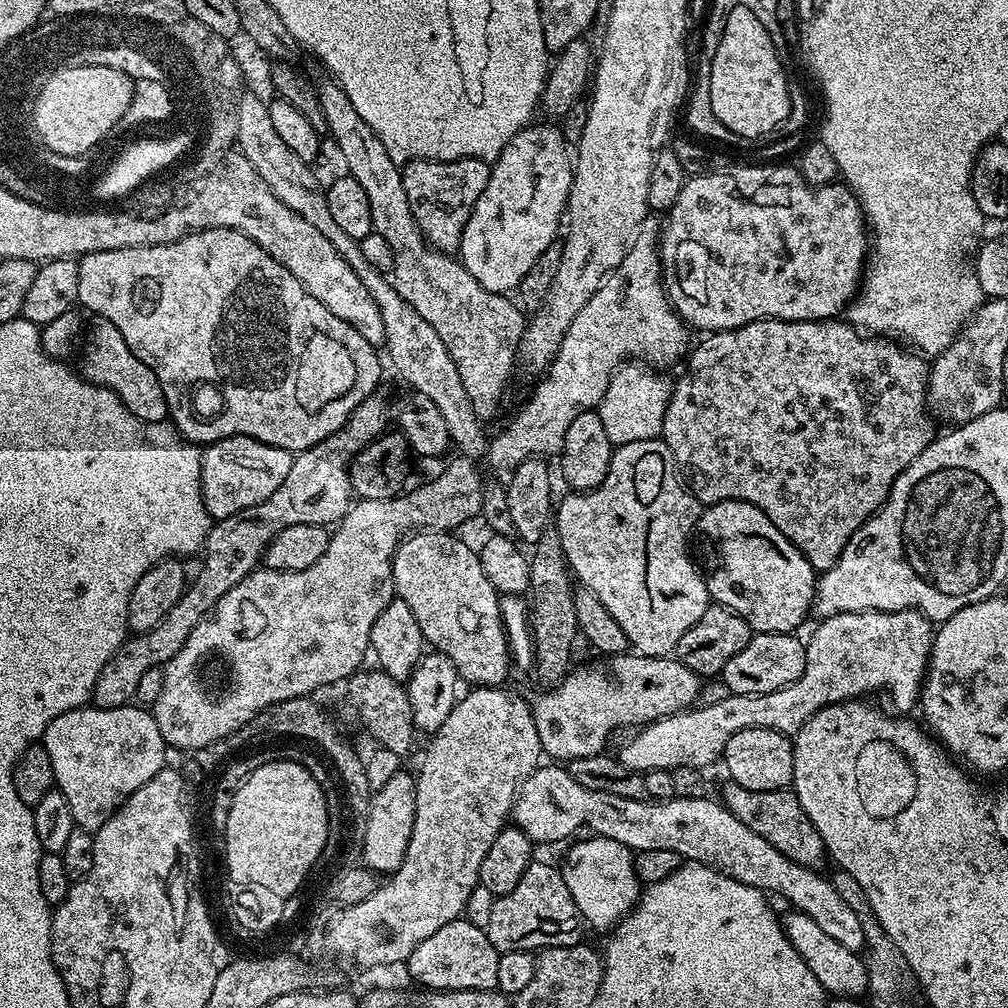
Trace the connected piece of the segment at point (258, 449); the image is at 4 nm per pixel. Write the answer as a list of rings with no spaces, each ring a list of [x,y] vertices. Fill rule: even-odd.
[[[231,436],[222,438],[207,445],[200,454],[200,497],[208,515],[219,522],[230,518],[230,514],[238,514],[238,510],[246,510],[250,506],[258,506],[282,486],[286,474],[290,474],[293,453],[282,450],[278,446],[270,446],[266,442],[258,442],[249,436]]]

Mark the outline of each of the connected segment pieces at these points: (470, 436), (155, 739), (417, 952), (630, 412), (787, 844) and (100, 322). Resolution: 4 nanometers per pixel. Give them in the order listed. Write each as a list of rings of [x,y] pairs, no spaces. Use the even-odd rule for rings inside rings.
[[[244,90],[239,93],[235,106],[237,110],[235,147],[246,158],[246,162],[250,162],[254,170],[258,170],[262,182],[270,186],[272,193],[282,202],[286,202],[290,210],[302,214],[302,218],[306,218],[306,222],[310,222],[314,230],[319,230],[326,238],[326,242],[330,242],[330,246],[334,246],[334,250],[338,250],[338,254],[346,258],[350,270],[354,270],[362,286],[370,290],[370,298],[374,298],[382,314],[383,347],[388,348],[388,356],[392,359],[397,374],[409,384],[412,392],[420,392],[426,398],[430,398],[434,406],[438,406],[438,414],[446,418],[451,443],[455,447],[457,444],[463,455],[469,458],[476,458],[479,452],[481,455],[486,448],[485,425],[474,414],[474,406],[466,394],[466,386],[462,386],[462,378],[458,378],[458,366],[454,366],[454,358],[450,358],[446,346],[442,346],[442,338],[438,338],[434,326],[430,326],[430,322],[426,322],[426,318],[422,318],[422,314],[418,314],[418,310],[414,310],[414,306],[410,306],[410,302],[406,302],[406,298],[402,298],[402,294],[394,290],[391,279],[385,273],[370,266],[370,262],[366,262],[360,249],[360,241],[350,238],[350,234],[345,234],[335,224],[334,217],[330,215],[327,191],[322,184],[320,188],[310,165],[302,162],[302,158],[298,158],[298,154],[290,150],[290,146],[286,146],[282,138],[278,138],[278,134],[274,131],[274,122],[268,113],[266,100],[256,92]]]
[[[132,702],[120,708],[85,706],[58,714],[46,726],[42,743],[54,766],[55,787],[70,805],[76,827],[93,834],[134,790],[166,767],[166,745],[158,722],[147,707]]]
[[[467,918],[451,920],[442,930],[434,930],[426,942],[418,942],[406,961],[406,969],[428,990],[486,990],[496,988],[500,953],[490,942],[487,931]]]
[[[625,362],[612,373],[606,394],[598,409],[606,438],[614,446],[626,442],[655,440],[664,431],[664,415],[670,395],[670,380],[659,376],[657,369],[643,362]]]
[[[731,782],[725,785],[722,803],[730,810],[730,814],[734,814],[734,818],[738,818],[738,822],[750,826],[754,834],[766,838],[766,842],[770,842],[770,846],[786,854],[786,858],[807,868],[819,869],[821,867],[820,863],[826,860],[824,842],[814,822],[810,822],[806,810],[802,810],[802,802],[798,802],[795,792],[788,788],[755,792],[746,790],[746,786],[738,786]]]
[[[95,317],[86,330],[80,348],[79,373],[90,384],[99,388],[106,388],[115,393],[121,402],[140,421],[163,423],[168,416],[168,407],[164,398],[164,391],[157,375],[150,366],[146,366],[130,351],[125,338],[119,333],[118,326],[108,319]]]

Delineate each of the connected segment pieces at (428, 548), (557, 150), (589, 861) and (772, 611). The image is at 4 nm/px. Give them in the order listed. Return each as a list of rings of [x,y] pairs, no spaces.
[[[417,530],[401,539],[392,555],[392,586],[398,599],[414,614],[425,641],[435,651],[448,655],[461,681],[469,680],[472,686],[500,686],[507,681],[504,679],[510,669],[508,635],[500,617],[501,595],[490,586],[490,578],[486,578],[482,570],[479,551],[456,536],[459,535],[451,531]]]
[[[529,123],[502,150],[502,154],[491,165],[492,173],[486,182],[486,190],[478,198],[466,226],[458,249],[458,259],[487,292],[505,294],[519,289],[526,270],[538,262],[542,250],[546,250],[557,239],[556,231],[561,231],[566,216],[568,195],[572,185],[573,161],[570,159],[569,145],[564,143],[564,134],[555,123]]]
[[[595,835],[590,841],[578,841],[571,845],[572,849],[564,856],[564,864],[559,865],[562,878],[566,882],[566,890],[570,890],[570,898],[578,906],[584,916],[585,925],[597,928],[607,933],[615,929],[618,921],[639,900],[642,891],[640,879],[636,877],[636,862],[632,849],[622,846],[622,842],[614,842],[605,836]]]
[[[723,500],[707,505],[701,511],[698,528],[716,543],[720,551],[720,580],[716,576],[707,577],[709,597],[746,618],[753,633],[795,633],[796,627],[807,618],[808,612],[810,616],[813,611],[818,583],[818,573],[810,566],[802,550],[798,550],[798,546],[794,546],[794,542],[790,542],[790,538],[786,538],[786,534],[782,534],[782,530],[778,530],[778,526],[774,526],[774,522],[770,522],[762,510],[758,510],[758,506],[745,500]]]

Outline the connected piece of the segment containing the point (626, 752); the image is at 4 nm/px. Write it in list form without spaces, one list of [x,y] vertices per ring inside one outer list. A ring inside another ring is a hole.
[[[907,608],[906,610],[898,610],[897,612],[843,612],[842,614],[834,614],[833,616],[825,616],[819,621],[820,625],[812,632],[812,637],[807,637],[804,649],[806,650],[806,670],[802,670],[802,678],[798,678],[790,686],[786,686],[782,690],[774,690],[770,694],[762,694],[755,696],[754,694],[738,694],[737,696],[731,694],[724,694],[721,700],[716,700],[713,704],[701,703],[699,706],[693,706],[687,711],[675,712],[673,716],[663,716],[660,720],[654,720],[651,724],[643,725],[618,751],[618,758],[624,763],[626,768],[631,768],[633,773],[643,774],[650,770],[662,770],[667,768],[669,770],[674,768],[698,768],[701,770],[707,769],[707,764],[712,764],[721,759],[724,754],[724,747],[726,742],[730,742],[730,738],[734,734],[738,734],[738,730],[750,730],[751,728],[765,728],[766,730],[778,730],[785,734],[794,734],[809,720],[810,717],[818,710],[822,710],[831,704],[840,704],[844,700],[855,700],[857,698],[868,698],[871,692],[884,691],[888,695],[888,700],[892,703],[891,711],[896,714],[908,714],[911,708],[917,707],[924,677],[930,667],[932,659],[932,637],[934,635],[933,621],[928,617],[923,616],[922,613],[916,611],[914,608]]]

